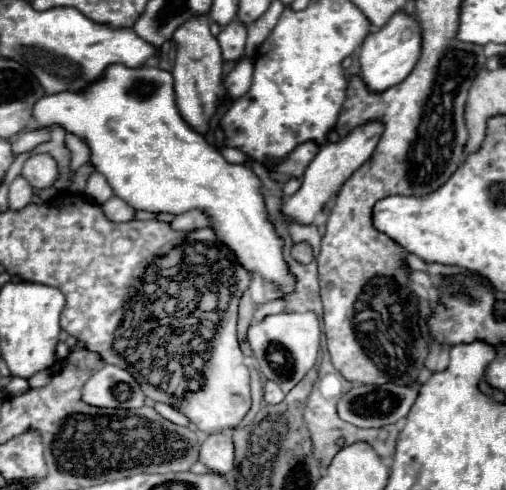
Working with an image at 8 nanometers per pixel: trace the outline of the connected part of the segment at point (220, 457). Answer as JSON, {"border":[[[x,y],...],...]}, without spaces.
{"border":[[[218,432],[204,440],[198,460],[214,474],[228,474],[234,468],[234,444],[230,432]]]}

